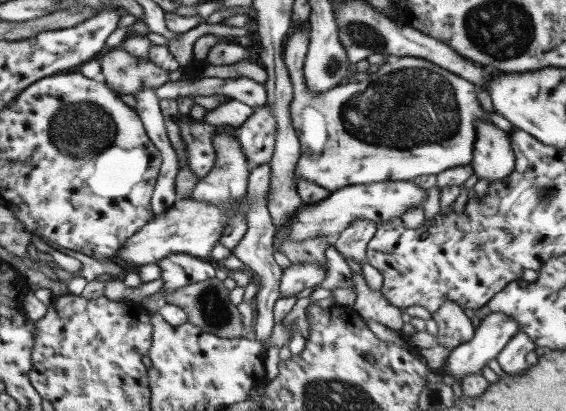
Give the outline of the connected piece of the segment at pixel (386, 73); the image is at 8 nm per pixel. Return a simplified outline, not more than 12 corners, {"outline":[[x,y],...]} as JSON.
{"outline":[[309,25],[283,61],[293,187],[331,192],[471,164],[475,85],[402,56],[312,92]]}

